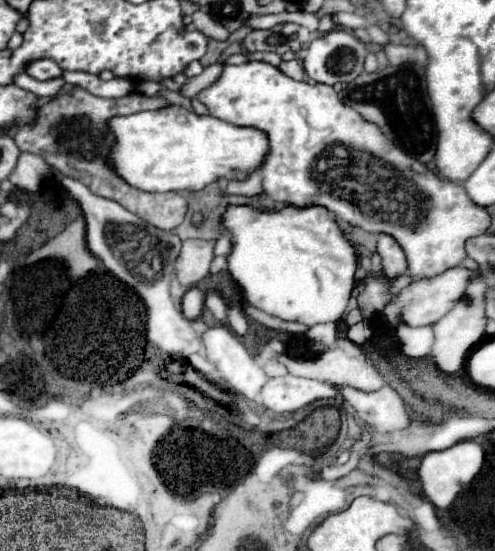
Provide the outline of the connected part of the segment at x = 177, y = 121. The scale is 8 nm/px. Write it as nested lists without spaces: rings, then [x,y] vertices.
[[[178,105],[114,117],[110,129],[116,135],[110,163],[126,183],[142,191],[202,191],[218,179],[246,181],[270,151],[270,141],[260,129],[196,115]]]

